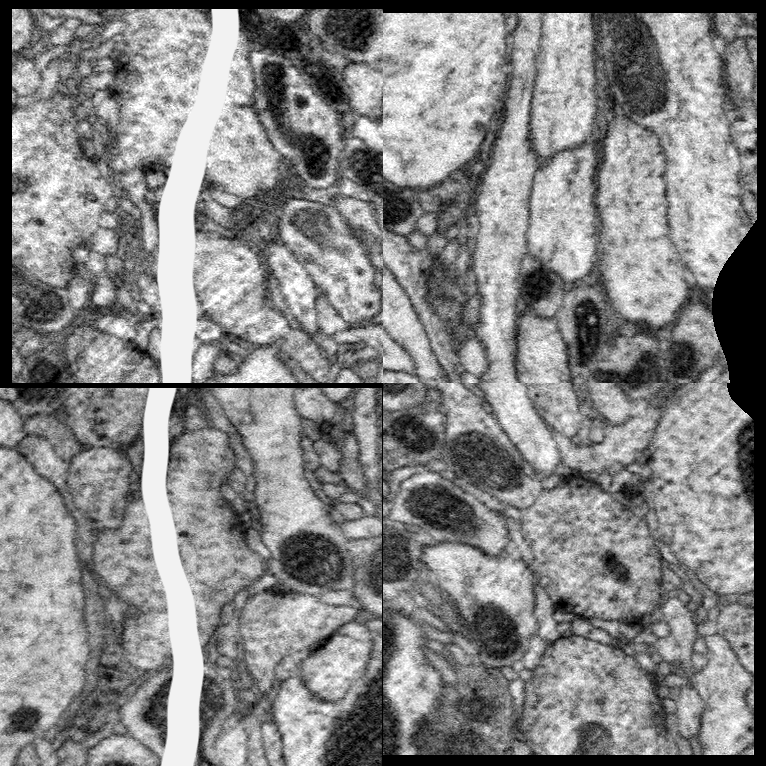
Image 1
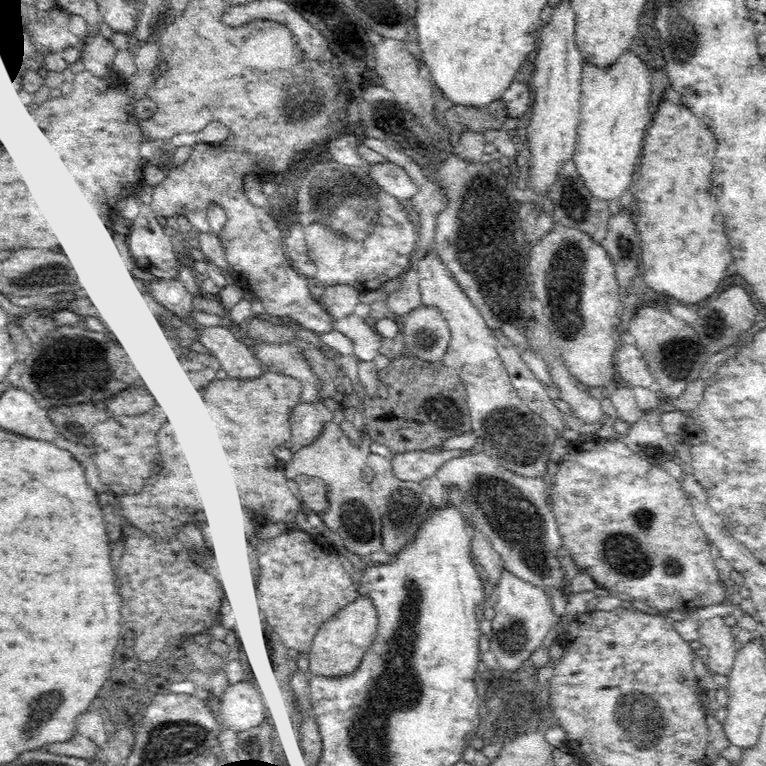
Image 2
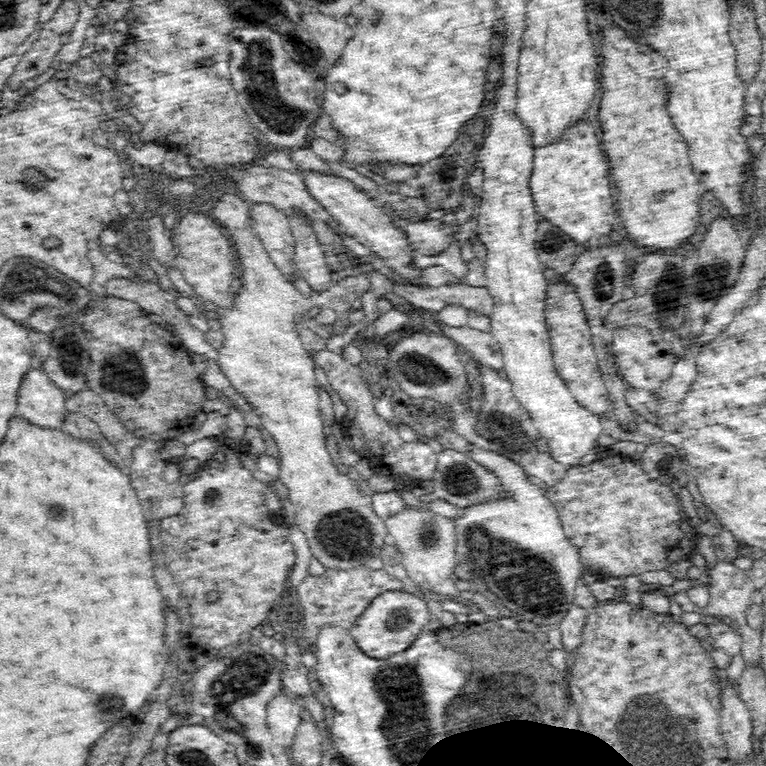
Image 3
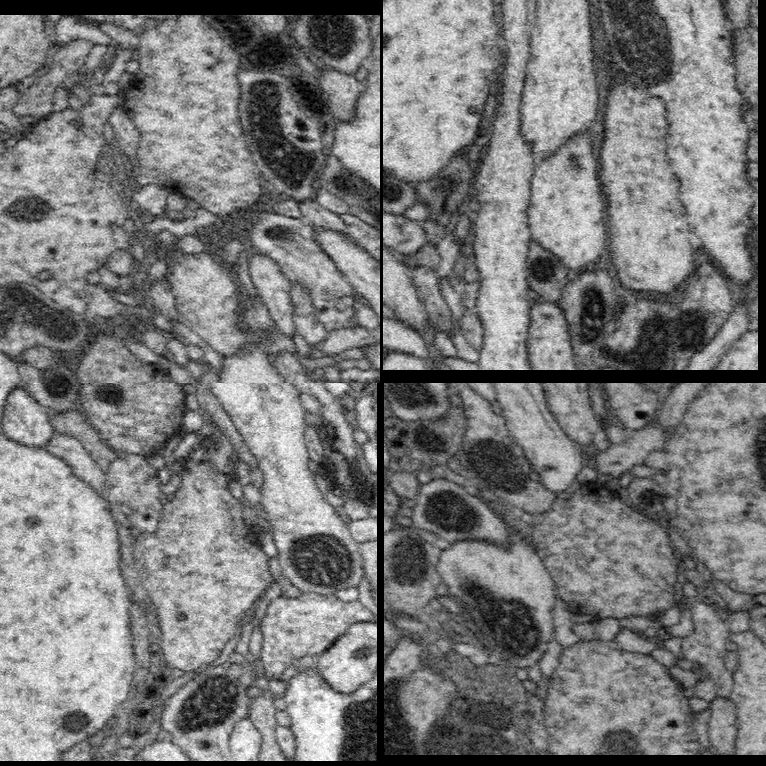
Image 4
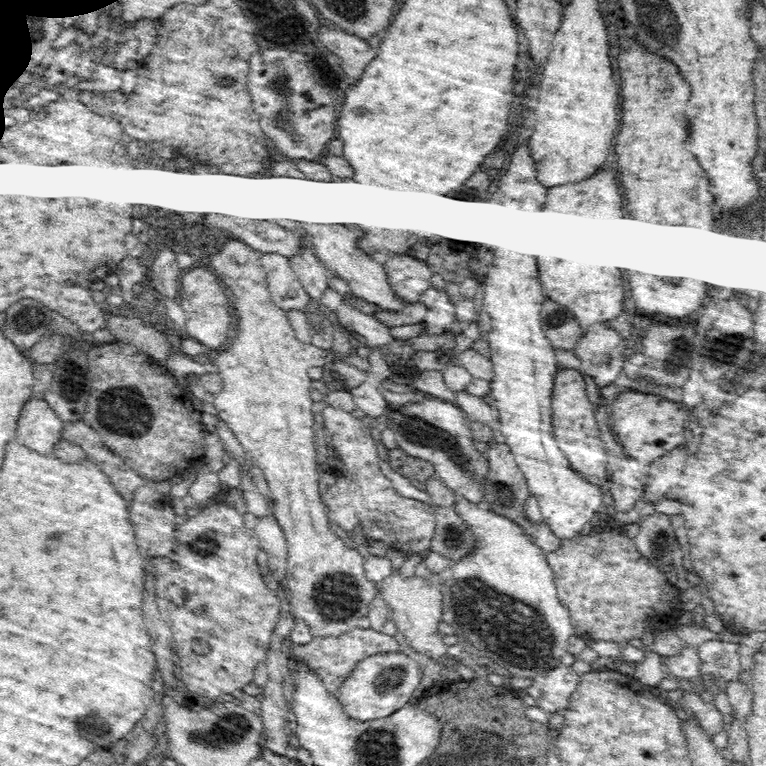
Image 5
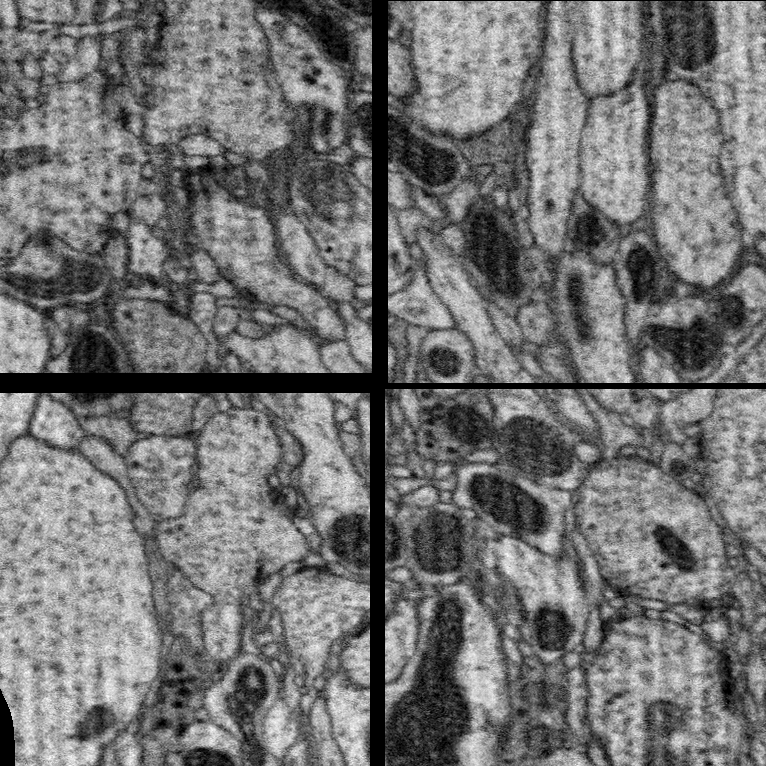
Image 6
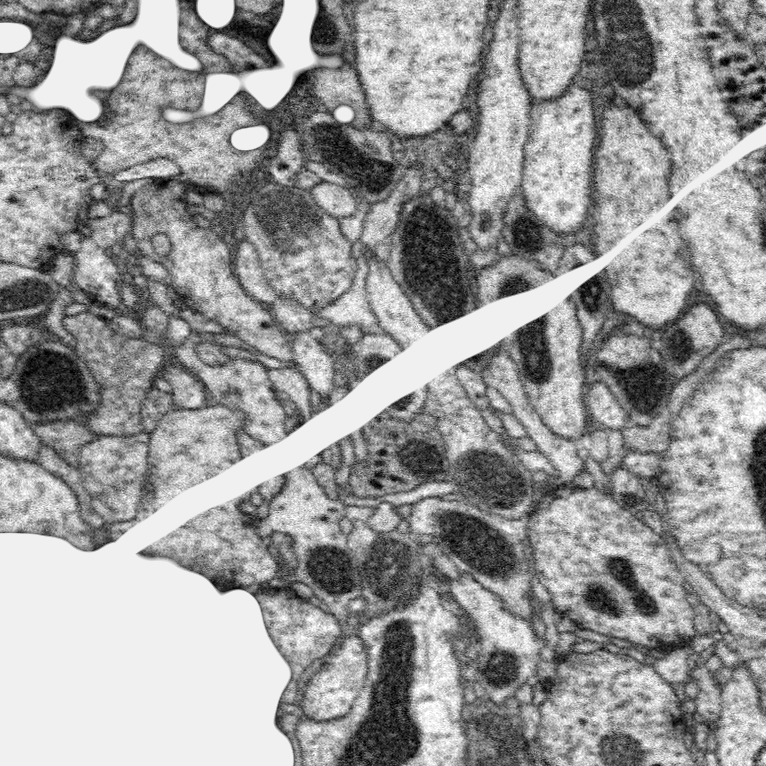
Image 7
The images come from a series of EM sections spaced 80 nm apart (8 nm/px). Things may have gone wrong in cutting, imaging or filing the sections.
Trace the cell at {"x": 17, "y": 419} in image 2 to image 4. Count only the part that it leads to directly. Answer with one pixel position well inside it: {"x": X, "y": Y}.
{"x": 24, "y": 421}

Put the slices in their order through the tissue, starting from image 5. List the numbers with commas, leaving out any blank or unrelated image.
5, 3, 4, 1, 6, 7, 2

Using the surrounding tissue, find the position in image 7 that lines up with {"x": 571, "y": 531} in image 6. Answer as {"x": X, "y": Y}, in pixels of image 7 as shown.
{"x": 530, "y": 567}

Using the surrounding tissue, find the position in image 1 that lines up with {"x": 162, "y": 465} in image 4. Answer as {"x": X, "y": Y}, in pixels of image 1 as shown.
{"x": 136, "y": 464}

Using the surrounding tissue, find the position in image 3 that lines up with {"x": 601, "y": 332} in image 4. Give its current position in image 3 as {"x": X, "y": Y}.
{"x": 609, "y": 293}

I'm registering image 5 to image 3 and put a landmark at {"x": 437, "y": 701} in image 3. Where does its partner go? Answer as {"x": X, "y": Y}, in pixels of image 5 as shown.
{"x": 412, "y": 758}

